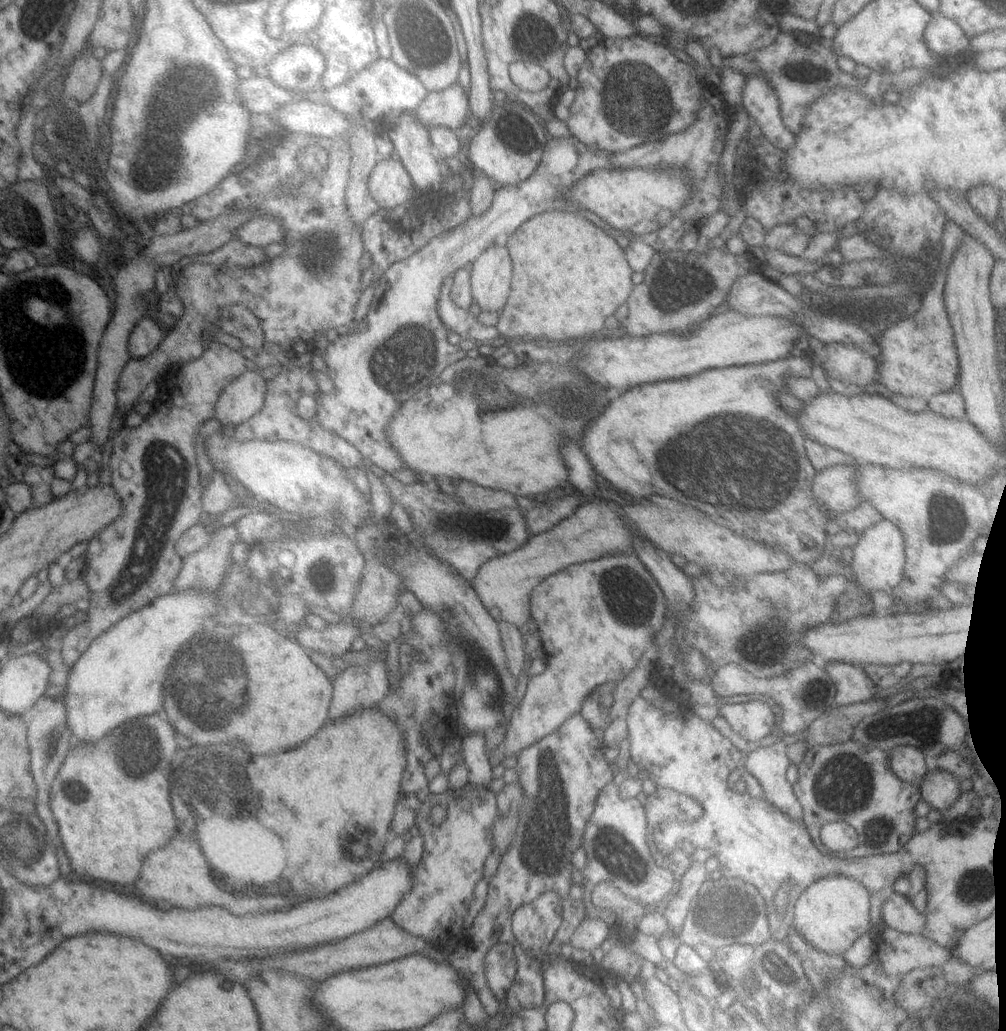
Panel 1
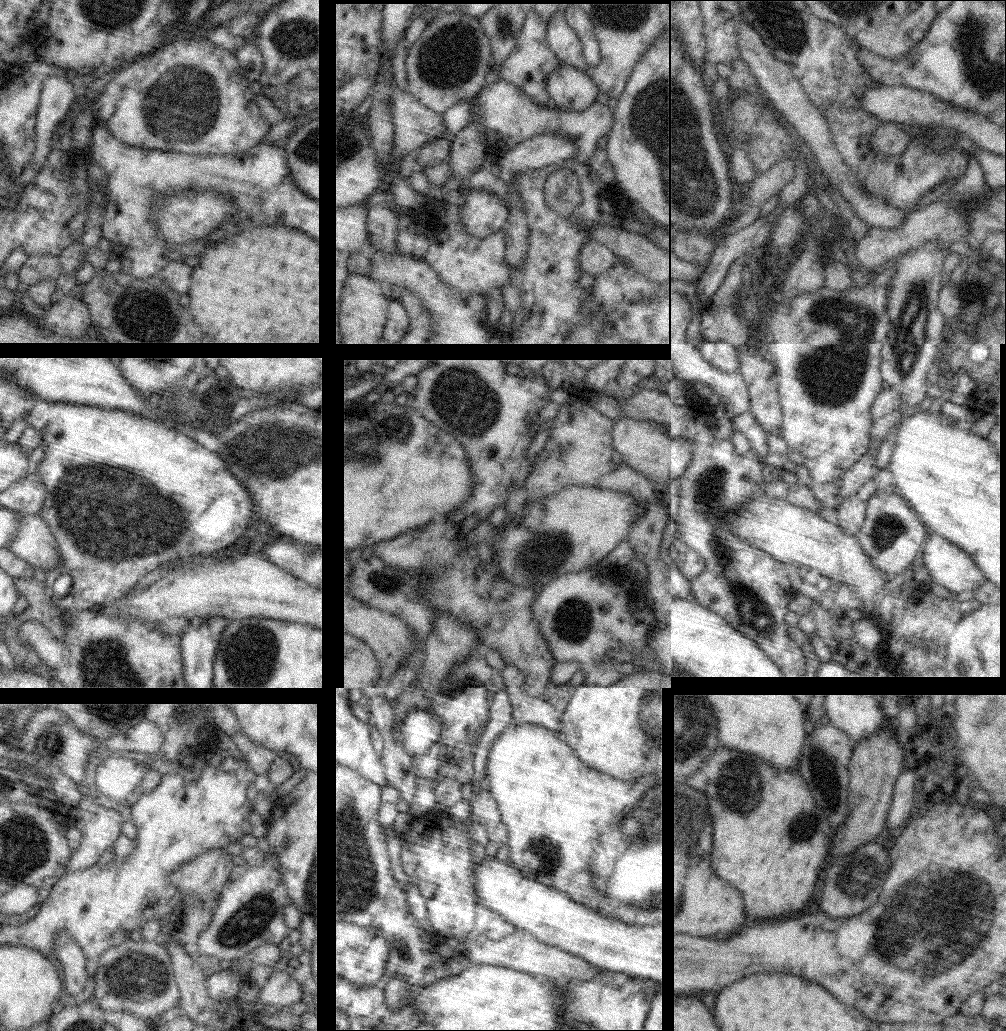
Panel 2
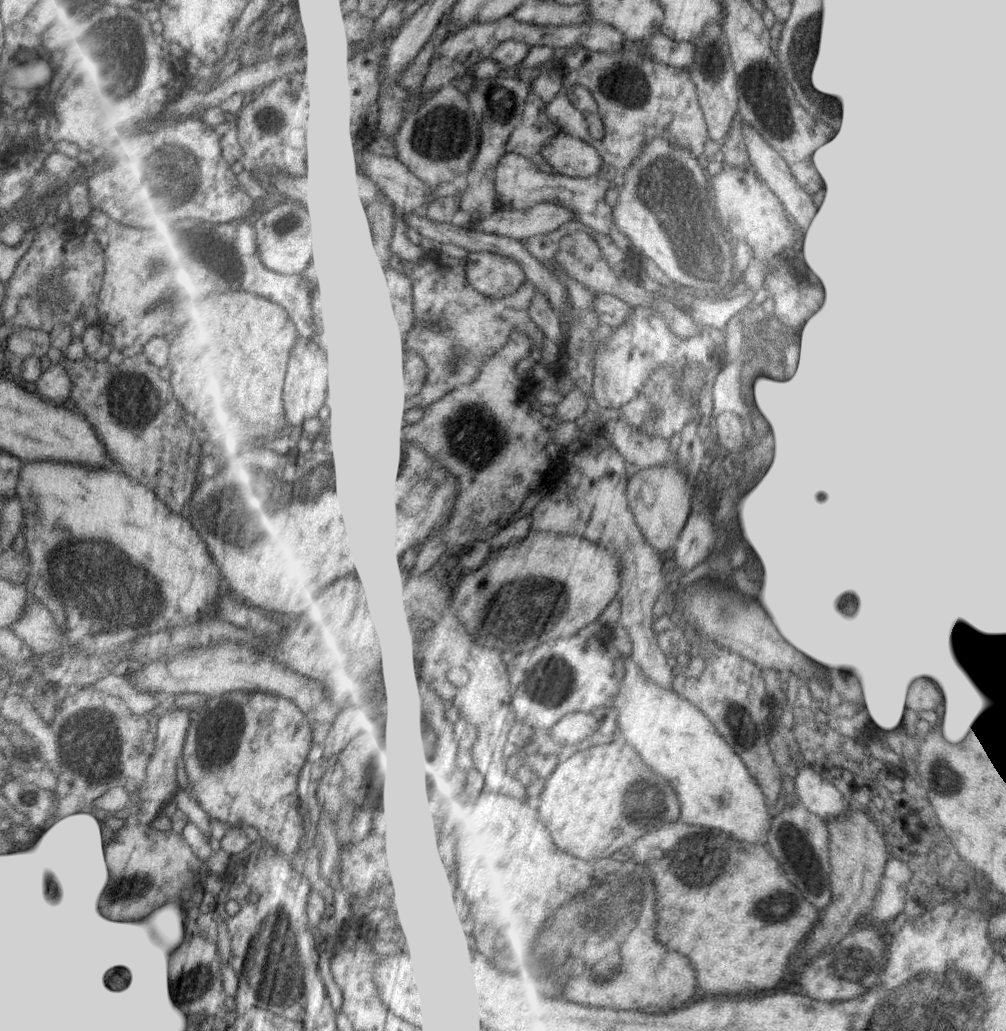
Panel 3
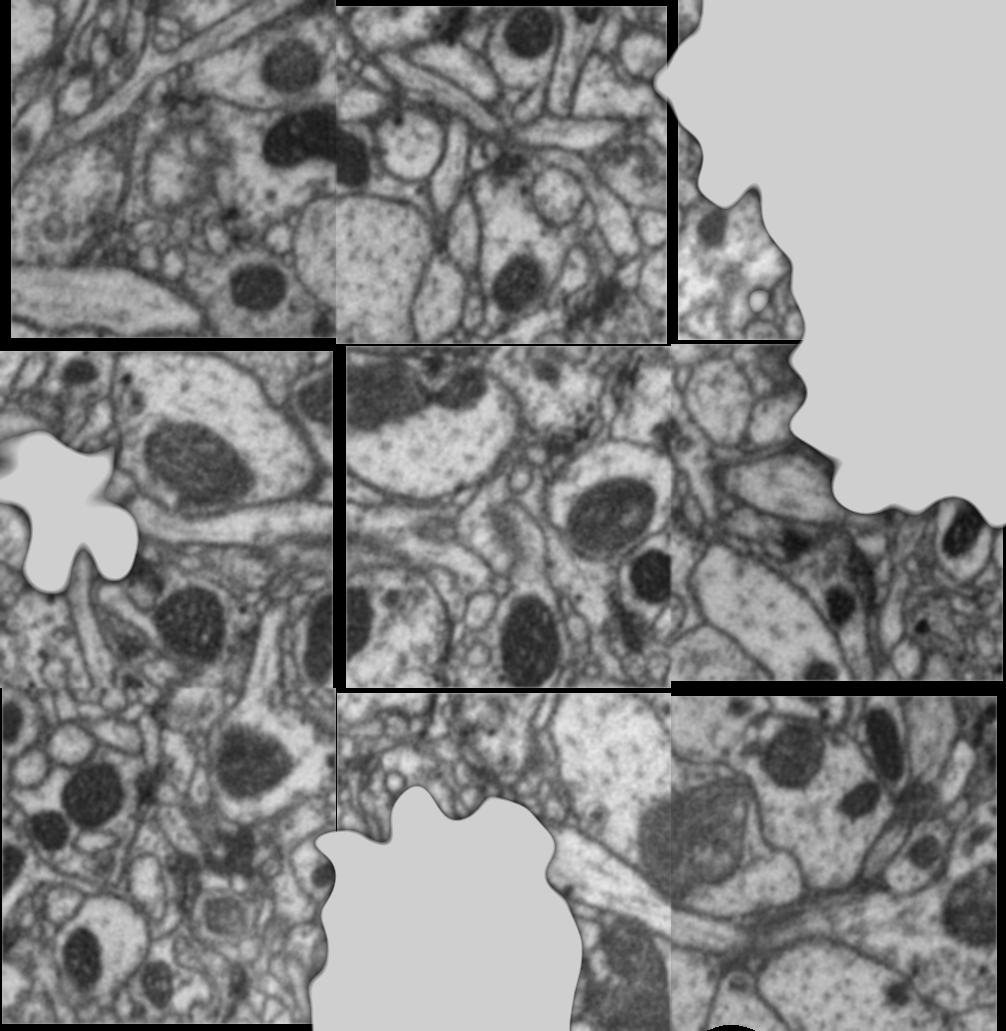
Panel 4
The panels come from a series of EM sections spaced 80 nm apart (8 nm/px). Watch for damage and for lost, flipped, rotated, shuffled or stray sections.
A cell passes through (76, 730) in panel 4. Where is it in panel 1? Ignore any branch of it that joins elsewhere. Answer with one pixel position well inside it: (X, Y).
(908, 762)

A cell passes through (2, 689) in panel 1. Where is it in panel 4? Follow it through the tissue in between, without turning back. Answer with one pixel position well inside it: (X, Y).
(907, 658)

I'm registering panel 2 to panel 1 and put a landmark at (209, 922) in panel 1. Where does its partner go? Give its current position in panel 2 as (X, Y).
(686, 952)

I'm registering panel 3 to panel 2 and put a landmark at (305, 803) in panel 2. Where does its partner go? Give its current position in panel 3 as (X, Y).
(254, 874)

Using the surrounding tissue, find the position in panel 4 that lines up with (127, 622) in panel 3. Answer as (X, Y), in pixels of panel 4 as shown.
(222, 501)

